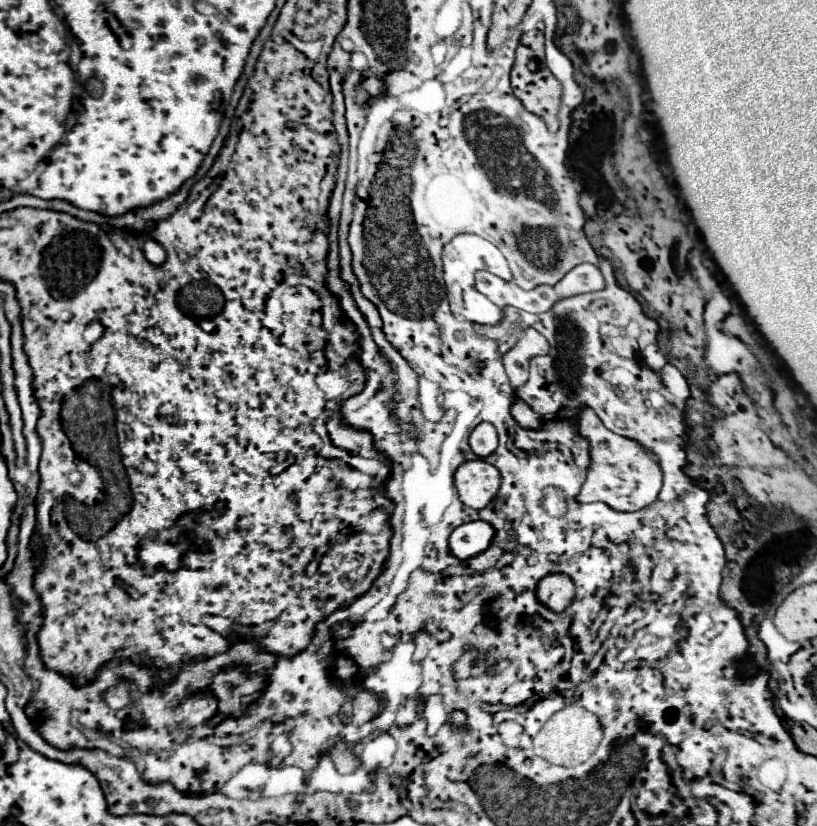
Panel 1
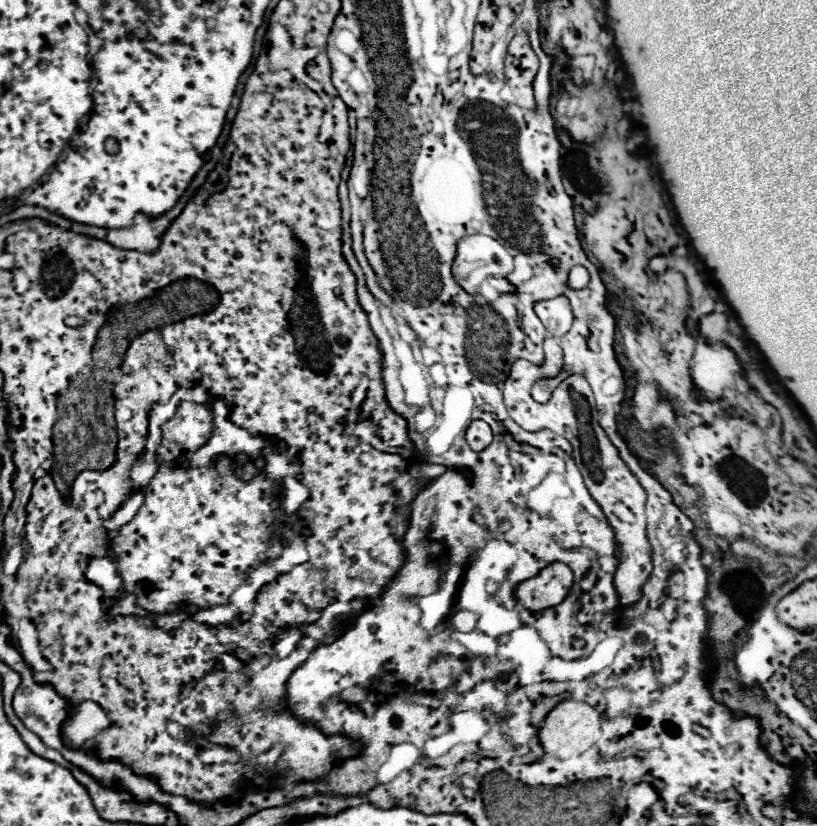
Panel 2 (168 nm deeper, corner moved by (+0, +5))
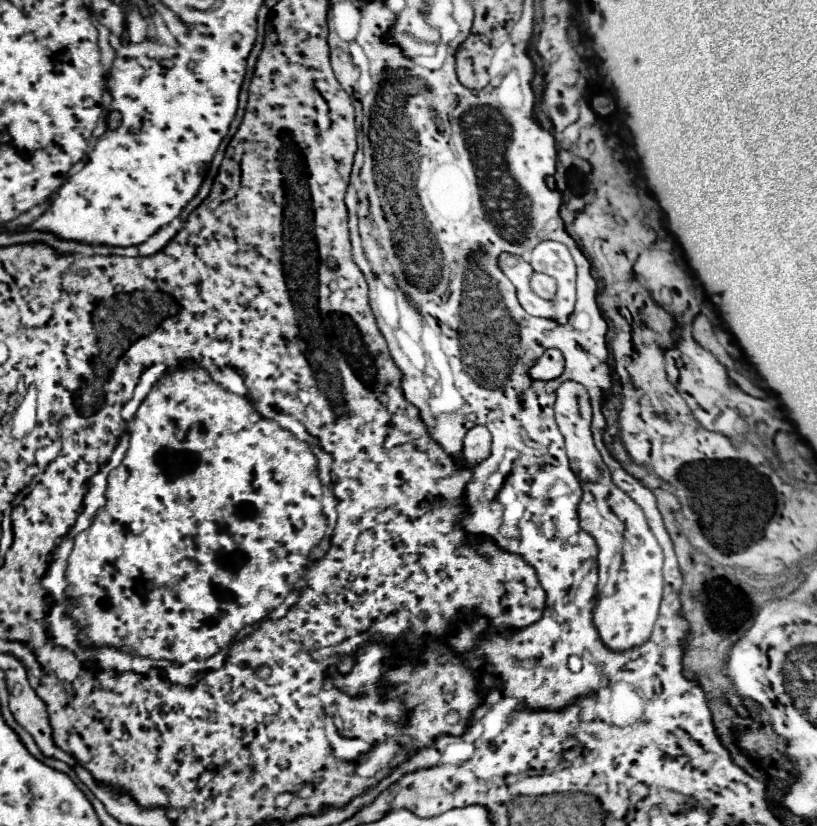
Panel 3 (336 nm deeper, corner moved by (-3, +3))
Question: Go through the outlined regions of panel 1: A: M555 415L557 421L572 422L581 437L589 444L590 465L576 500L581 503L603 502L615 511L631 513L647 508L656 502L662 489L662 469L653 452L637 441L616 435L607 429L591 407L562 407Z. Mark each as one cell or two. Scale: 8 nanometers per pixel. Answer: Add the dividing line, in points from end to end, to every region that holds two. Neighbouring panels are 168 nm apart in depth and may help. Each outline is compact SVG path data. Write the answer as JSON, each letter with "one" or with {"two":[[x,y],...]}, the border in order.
{"A":"one"}

